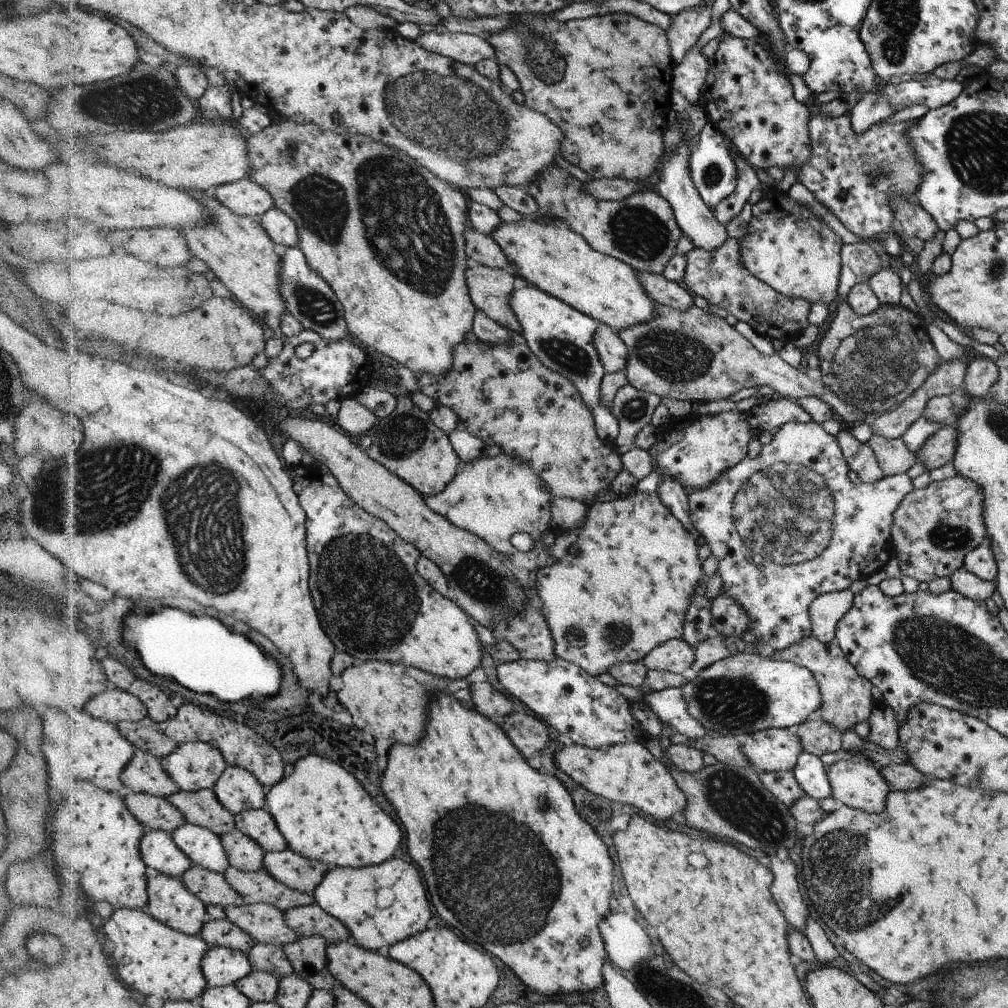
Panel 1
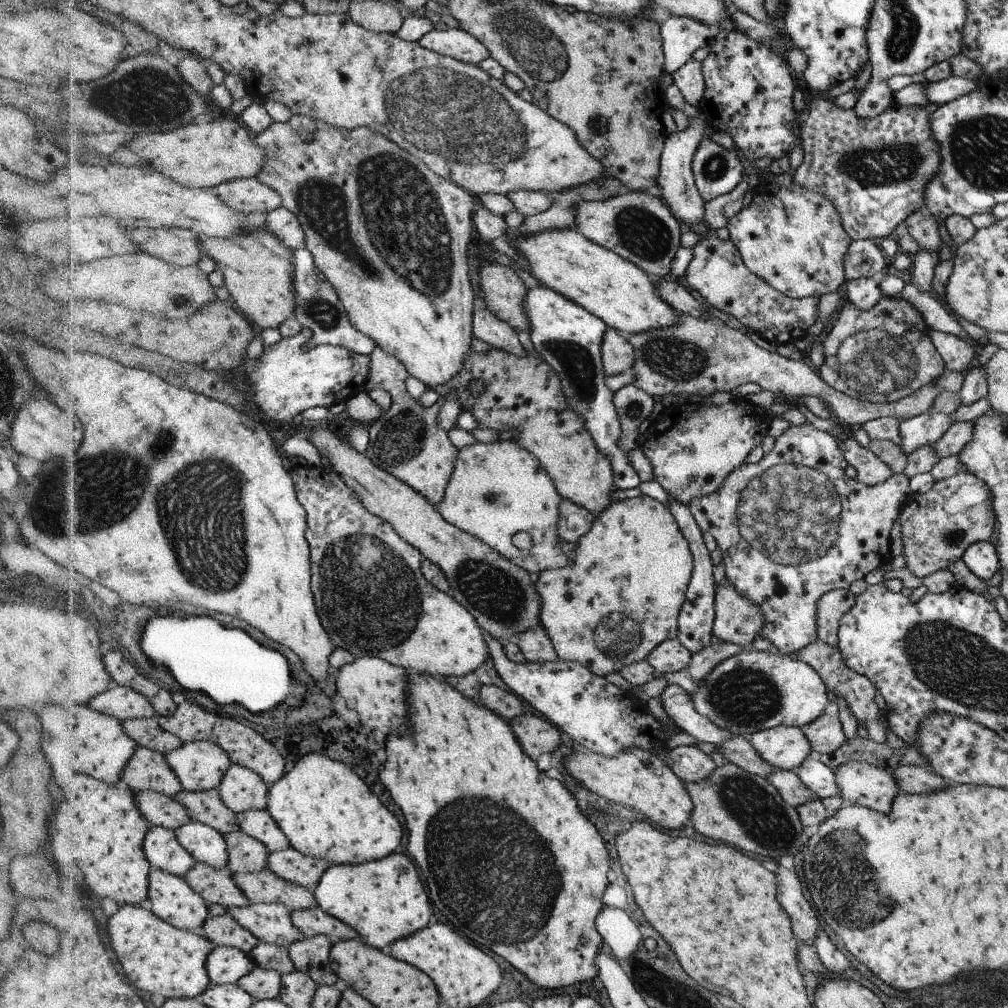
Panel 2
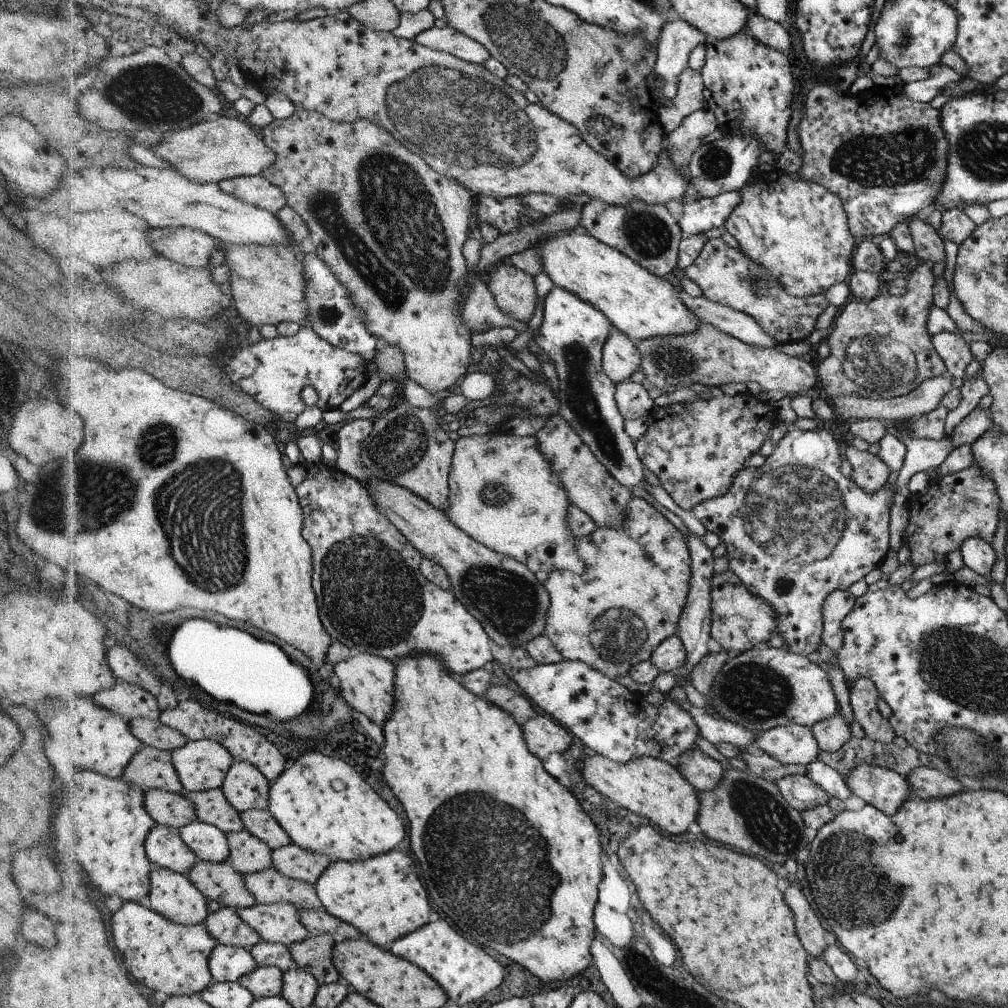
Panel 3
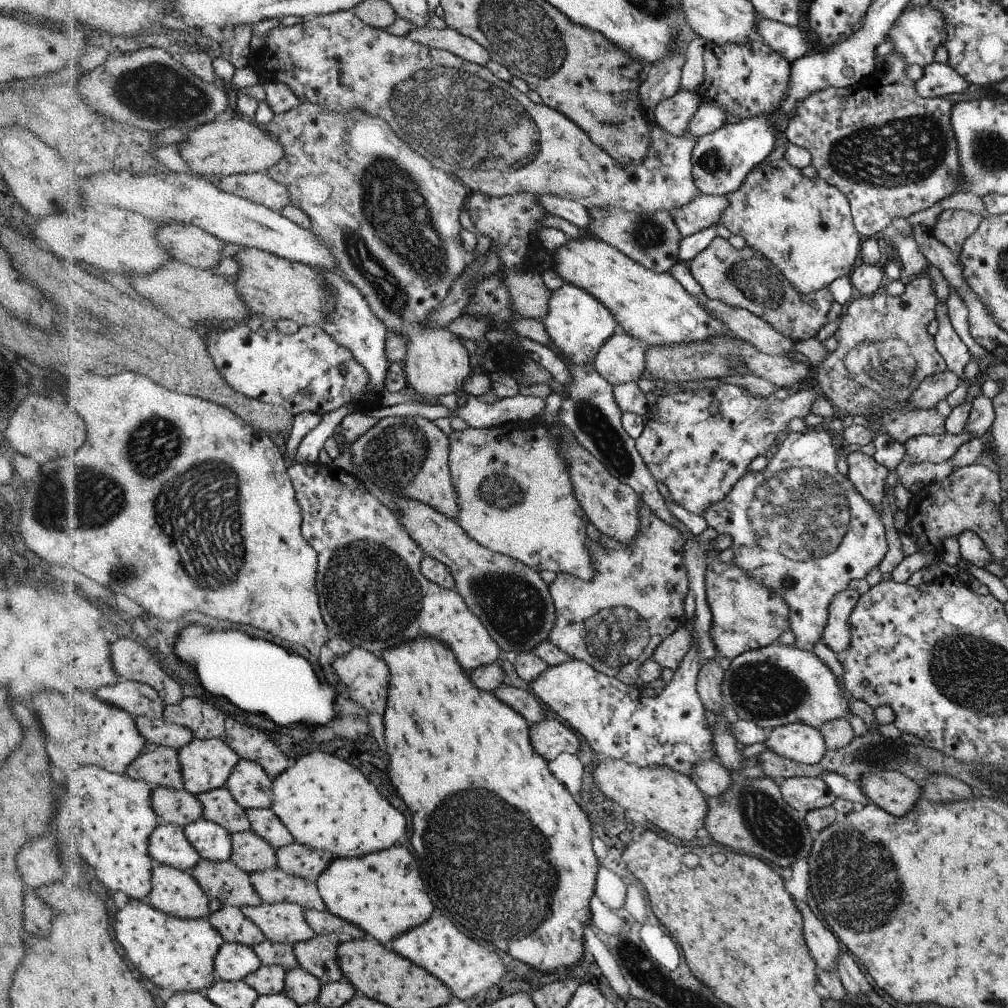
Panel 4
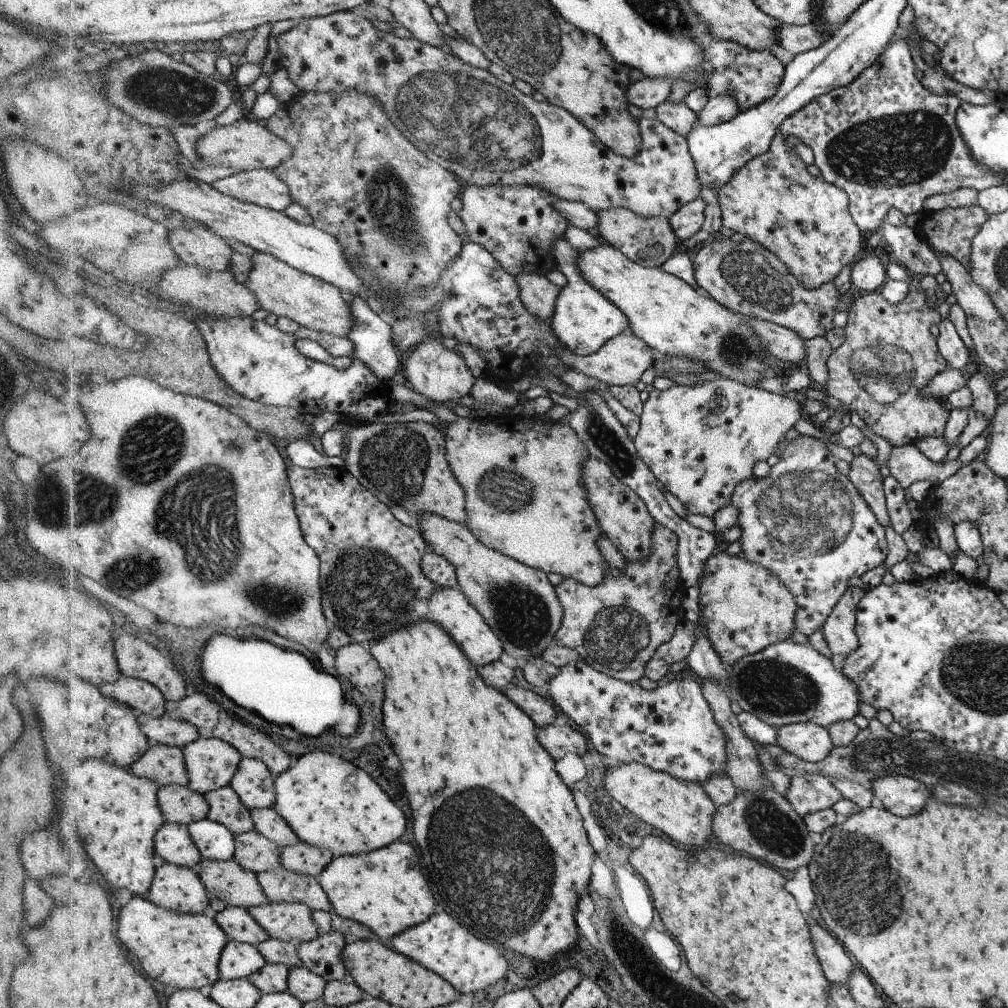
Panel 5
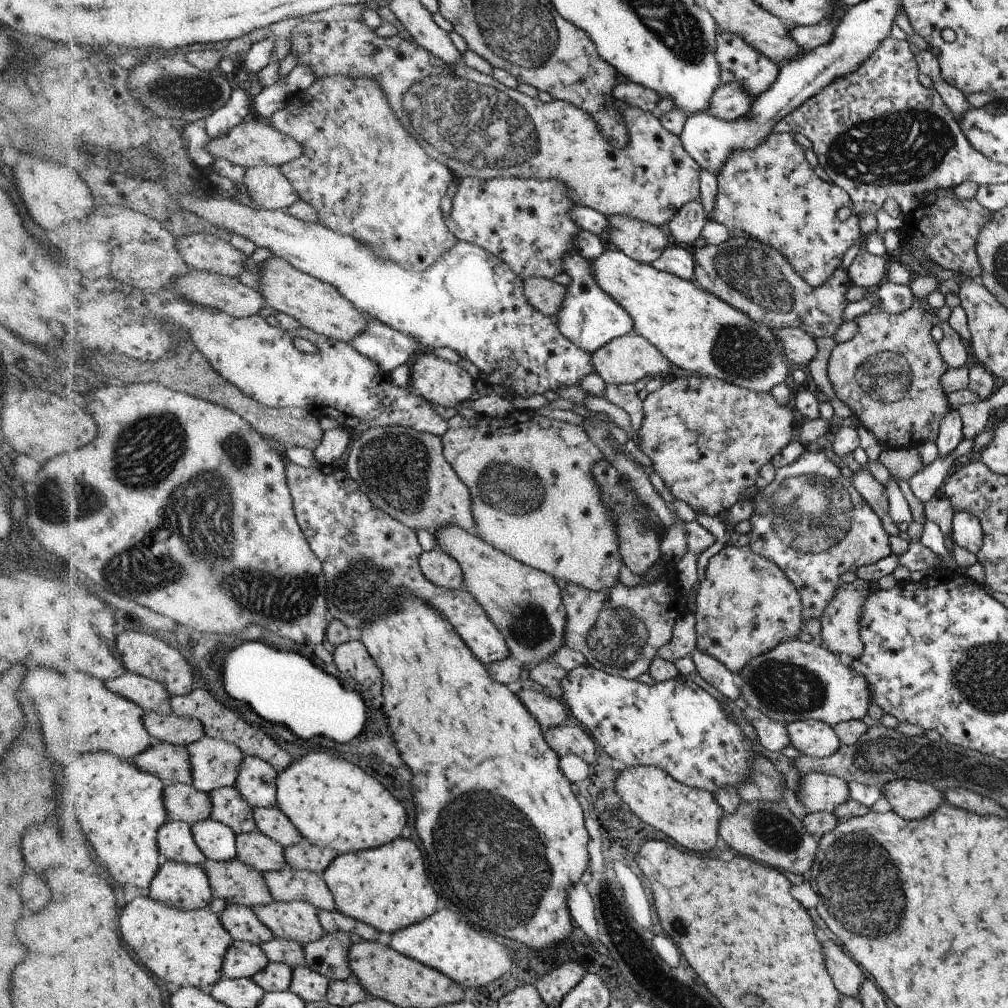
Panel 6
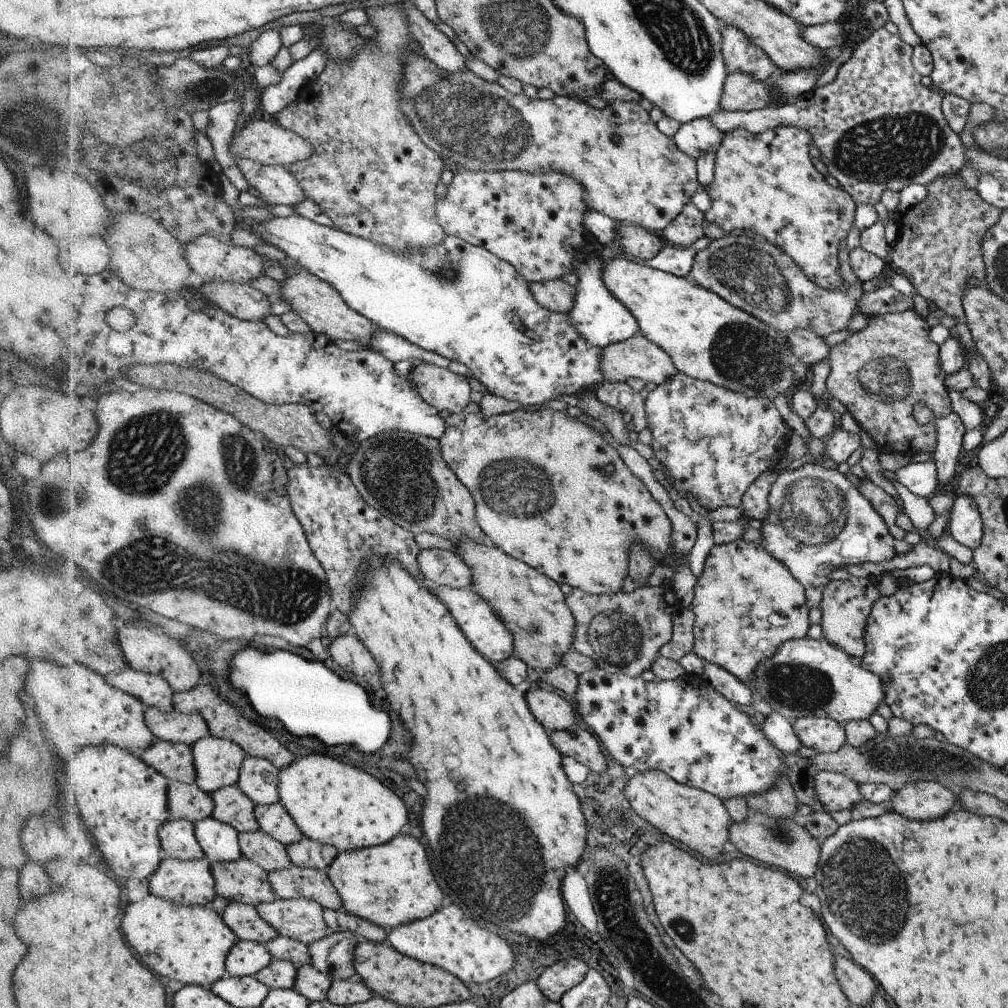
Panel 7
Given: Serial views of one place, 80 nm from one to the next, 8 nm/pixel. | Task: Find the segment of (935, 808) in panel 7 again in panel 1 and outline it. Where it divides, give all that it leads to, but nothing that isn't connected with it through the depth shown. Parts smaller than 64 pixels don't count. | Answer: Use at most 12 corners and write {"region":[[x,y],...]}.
{"region":[[867,761],[827,768],[832,798],[880,814],[892,788]]}

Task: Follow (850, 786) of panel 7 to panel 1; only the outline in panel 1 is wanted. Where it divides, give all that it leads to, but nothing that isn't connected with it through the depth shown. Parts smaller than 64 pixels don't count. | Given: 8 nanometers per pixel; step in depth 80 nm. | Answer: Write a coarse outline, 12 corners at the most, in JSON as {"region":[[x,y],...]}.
{"region":[[793,771],[760,772],[762,783],[791,807],[806,796]]}

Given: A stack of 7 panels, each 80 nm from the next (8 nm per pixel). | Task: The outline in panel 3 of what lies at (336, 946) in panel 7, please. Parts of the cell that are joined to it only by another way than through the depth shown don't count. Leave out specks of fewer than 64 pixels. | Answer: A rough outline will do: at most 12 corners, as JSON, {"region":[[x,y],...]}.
{"region":[[322,934],[291,947],[319,986],[339,980],[337,937]]}

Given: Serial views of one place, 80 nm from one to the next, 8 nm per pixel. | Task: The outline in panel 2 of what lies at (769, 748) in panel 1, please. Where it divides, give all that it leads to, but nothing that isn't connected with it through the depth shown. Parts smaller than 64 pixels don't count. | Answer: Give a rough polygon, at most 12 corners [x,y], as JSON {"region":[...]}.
{"region":[[773,727],[749,742],[777,770],[814,754],[800,727]]}

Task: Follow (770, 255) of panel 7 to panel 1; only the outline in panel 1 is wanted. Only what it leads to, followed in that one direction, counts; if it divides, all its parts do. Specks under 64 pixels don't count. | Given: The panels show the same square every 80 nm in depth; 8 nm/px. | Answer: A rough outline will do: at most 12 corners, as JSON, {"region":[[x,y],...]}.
{"region":[[728,238],[685,255],[684,288],[771,342],[795,341],[812,302],[743,266]]}

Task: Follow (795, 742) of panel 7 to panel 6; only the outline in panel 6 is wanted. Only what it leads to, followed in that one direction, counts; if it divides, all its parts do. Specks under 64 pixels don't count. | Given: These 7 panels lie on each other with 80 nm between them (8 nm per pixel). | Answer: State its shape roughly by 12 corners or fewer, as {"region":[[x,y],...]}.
{"region":[[750,706],[744,718],[764,748],[790,746],[785,723]]}

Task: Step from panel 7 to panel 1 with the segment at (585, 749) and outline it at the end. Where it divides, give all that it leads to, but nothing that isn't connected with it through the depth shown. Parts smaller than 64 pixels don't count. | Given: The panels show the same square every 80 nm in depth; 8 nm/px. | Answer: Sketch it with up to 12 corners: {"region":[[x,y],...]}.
{"region":[[526,712],[501,721],[502,730],[526,758],[543,750],[552,730]]}

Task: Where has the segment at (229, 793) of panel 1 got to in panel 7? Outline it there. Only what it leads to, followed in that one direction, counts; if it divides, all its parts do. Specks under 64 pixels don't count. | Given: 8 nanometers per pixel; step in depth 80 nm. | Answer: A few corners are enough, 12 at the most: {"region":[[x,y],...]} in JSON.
{"region":[[249,755],[239,786],[258,805],[281,802],[281,771]]}

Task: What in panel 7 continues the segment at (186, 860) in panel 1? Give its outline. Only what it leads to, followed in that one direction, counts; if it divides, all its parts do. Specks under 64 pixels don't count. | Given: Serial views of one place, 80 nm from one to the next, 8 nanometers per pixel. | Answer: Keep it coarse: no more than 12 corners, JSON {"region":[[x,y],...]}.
{"region":[[172,819],[161,828],[175,859],[205,859],[197,823]]}

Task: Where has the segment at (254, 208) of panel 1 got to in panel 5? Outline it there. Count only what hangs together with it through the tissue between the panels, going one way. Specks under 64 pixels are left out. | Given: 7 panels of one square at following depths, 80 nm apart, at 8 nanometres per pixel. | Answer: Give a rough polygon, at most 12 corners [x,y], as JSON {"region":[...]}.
{"region":[[270,169],[238,171],[214,182],[225,195],[277,211],[295,202]]}

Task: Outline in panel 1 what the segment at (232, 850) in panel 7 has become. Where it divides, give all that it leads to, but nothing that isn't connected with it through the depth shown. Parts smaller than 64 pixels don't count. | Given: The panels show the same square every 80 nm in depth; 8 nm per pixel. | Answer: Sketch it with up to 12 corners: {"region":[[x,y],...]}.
{"region":[[188,823],[173,834],[195,865],[232,867],[223,836]]}

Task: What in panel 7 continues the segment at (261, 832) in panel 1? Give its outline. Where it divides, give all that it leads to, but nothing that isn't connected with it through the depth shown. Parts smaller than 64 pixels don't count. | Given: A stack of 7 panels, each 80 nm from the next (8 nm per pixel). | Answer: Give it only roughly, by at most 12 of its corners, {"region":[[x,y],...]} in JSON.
{"region":[[282,802],[257,805],[261,829],[287,847],[306,837]]}

